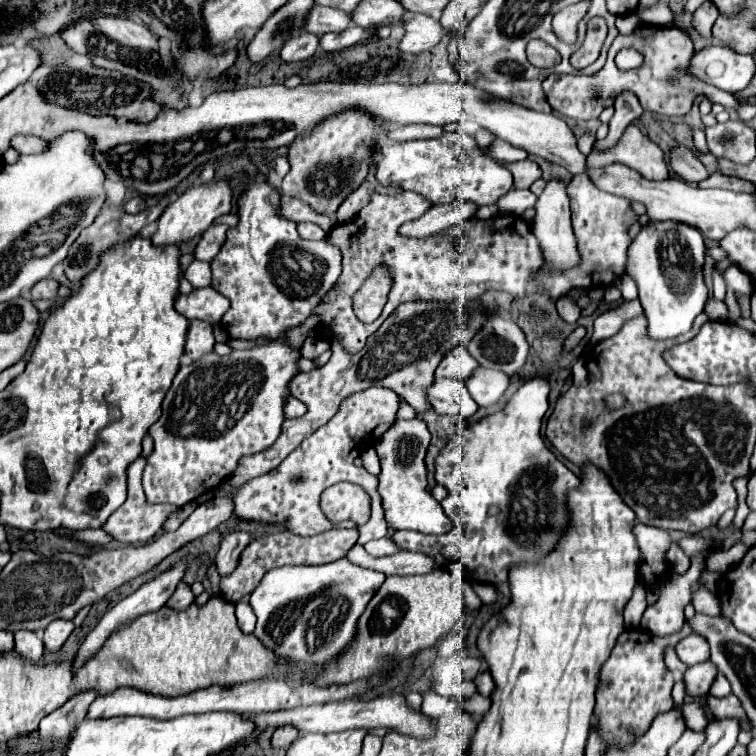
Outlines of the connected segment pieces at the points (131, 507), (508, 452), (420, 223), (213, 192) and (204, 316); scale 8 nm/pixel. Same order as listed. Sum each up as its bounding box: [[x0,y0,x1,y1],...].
[[102,458,178,544],[392,368,580,584],[400,200,480,236],[152,178,232,246],[176,288,230,324]]

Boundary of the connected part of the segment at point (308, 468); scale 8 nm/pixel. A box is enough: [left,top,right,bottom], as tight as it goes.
[234,388,402,544]

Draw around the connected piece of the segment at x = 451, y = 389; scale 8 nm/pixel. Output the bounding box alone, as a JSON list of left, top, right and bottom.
[426,380,478,418]

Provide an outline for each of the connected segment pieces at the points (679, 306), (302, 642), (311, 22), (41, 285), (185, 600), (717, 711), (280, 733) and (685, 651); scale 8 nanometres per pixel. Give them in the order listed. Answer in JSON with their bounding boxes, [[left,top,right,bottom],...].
[[628,220,708,340],[250,558,384,666],[304,6,342,36],[32,278,58,300],[166,582,194,610],[706,694,748,728],[270,726,298,748],[676,634,710,666]]

